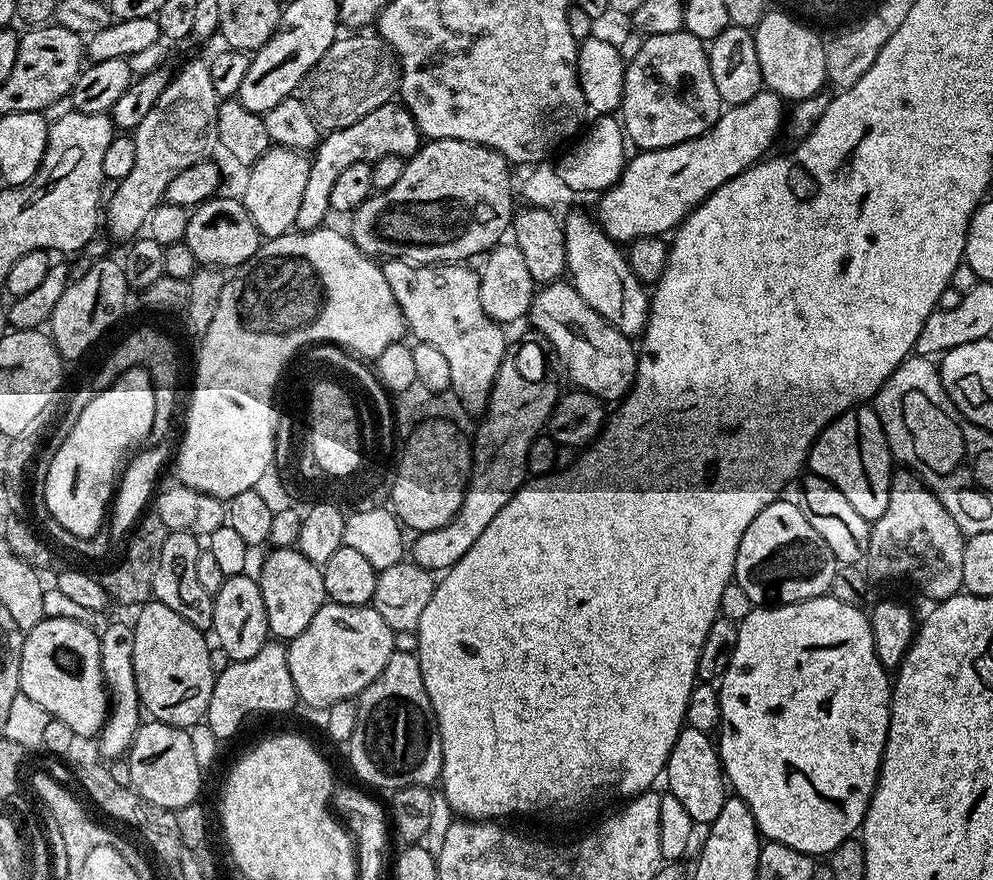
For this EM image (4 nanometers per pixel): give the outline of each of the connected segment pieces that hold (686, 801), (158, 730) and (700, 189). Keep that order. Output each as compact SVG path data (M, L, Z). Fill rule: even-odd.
M687 726L680 731L668 755L666 780L667 776L667 791L678 798L678 802L682 802L682 807L690 813L693 825L707 826L714 822L714 818L718 818L726 799L726 777L720 766L717 745L709 733Z
M154 719L141 723L136 729L132 745L128 747L126 763L132 779L131 787L135 788L139 796L146 798L146 802L173 810L197 803L202 771L194 756L188 730Z
M761 90L750 102L721 111L714 127L698 138L653 152L637 151L637 156L625 163L620 181L599 197L600 227L617 242L671 233L718 186L751 168L767 153L764 151L775 142L776 135L781 135L785 116L780 97Z

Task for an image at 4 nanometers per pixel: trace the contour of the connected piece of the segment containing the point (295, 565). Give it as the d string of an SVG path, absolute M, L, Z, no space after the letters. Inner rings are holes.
M295 546L273 547L270 552L258 571L262 602L266 602L269 633L277 641L287 642L310 626L310 618L314 618L326 602L324 573L321 565L310 562L310 558L306 558Z

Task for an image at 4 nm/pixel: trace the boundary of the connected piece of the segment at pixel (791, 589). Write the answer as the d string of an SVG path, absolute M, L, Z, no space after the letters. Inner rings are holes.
M781 498L766 506L766 510L762 510L762 514L758 514L758 518L746 526L746 534L742 534L738 554L734 557L734 582L746 590L753 606L797 604L831 593L837 563L830 546L826 546L826 542L818 538L814 526L806 522L806 514L799 503L792 501L791 504L787 498Z

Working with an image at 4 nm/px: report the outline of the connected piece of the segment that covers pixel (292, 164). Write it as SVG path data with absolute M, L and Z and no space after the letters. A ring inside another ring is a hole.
M271 146L247 169L248 181L244 184L242 203L250 214L261 237L284 236L296 228L298 205L306 190L306 178L310 178L310 160L305 153L292 148Z

